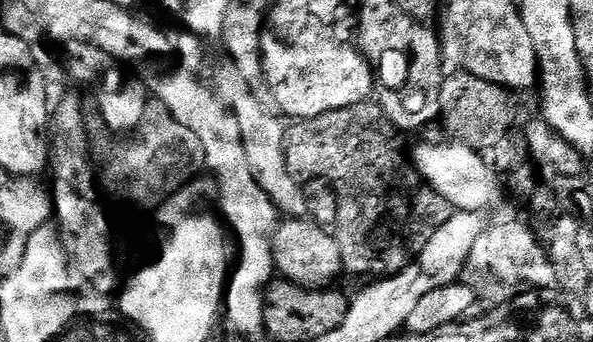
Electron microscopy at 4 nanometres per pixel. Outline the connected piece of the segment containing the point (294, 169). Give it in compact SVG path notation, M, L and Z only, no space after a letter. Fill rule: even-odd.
M376 103L351 105L338 111L330 111L308 121L296 121L287 126L285 135L285 161L288 173L296 182L322 179L336 189L338 195L338 219L334 236L342 251L344 273L352 277L372 275L374 279L392 277L411 265L420 252L434 239L434 231L452 218L453 207L442 199L416 172L413 162L400 146L398 130L384 115Z

